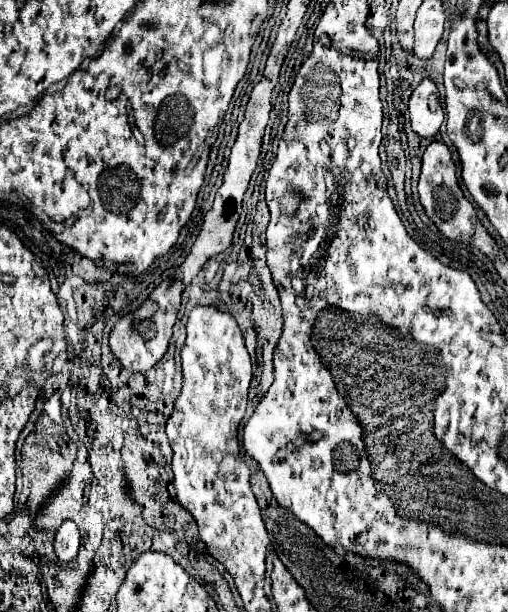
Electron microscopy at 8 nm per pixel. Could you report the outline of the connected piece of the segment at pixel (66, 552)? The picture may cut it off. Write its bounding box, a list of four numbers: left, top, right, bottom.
[53,520,79,562]

